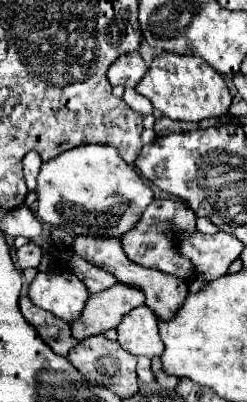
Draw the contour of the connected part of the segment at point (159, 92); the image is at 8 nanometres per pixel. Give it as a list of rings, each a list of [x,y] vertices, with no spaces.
[[[161,52],[153,58],[147,74],[137,84],[137,92],[147,96],[163,116],[183,122],[217,118],[227,114],[231,106],[231,92],[223,76],[213,66],[199,56],[181,56],[173,52]]]

